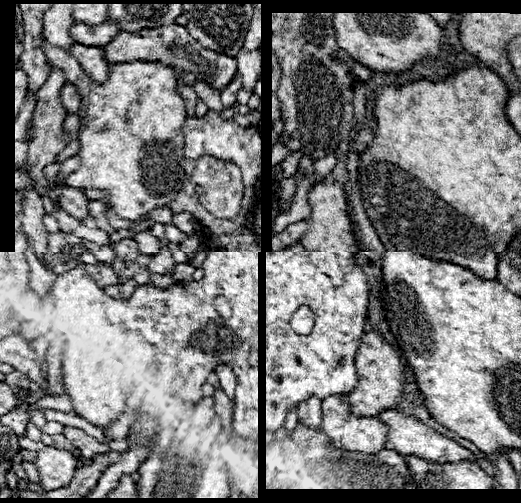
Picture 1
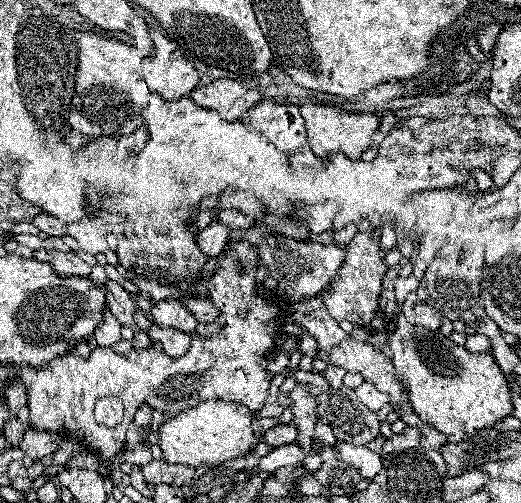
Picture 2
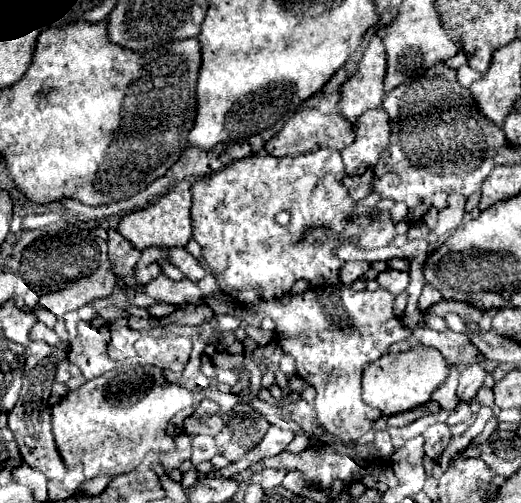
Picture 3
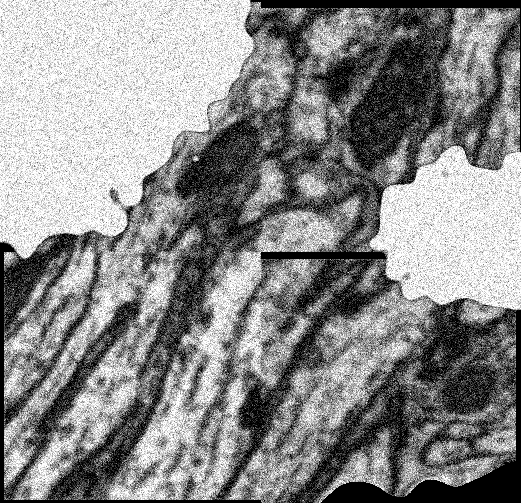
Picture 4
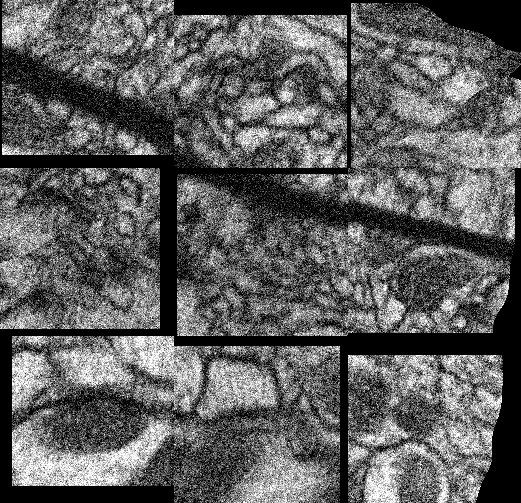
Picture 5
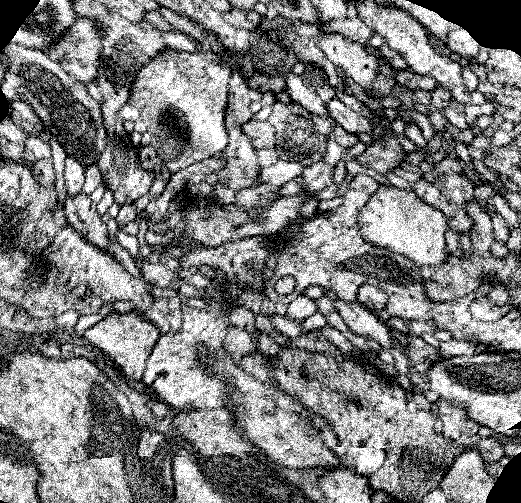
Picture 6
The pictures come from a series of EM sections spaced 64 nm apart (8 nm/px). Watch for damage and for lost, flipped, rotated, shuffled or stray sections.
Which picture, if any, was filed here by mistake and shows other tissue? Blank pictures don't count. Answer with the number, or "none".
4

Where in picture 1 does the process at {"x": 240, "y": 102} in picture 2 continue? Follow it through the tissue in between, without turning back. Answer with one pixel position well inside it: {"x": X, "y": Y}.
{"x": 379, "y": 364}

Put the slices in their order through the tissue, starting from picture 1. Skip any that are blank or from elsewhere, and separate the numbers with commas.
1, 3, 5, 6, 2

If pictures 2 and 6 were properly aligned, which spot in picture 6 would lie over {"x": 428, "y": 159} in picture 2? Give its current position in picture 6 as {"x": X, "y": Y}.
{"x": 79, "y": 277}

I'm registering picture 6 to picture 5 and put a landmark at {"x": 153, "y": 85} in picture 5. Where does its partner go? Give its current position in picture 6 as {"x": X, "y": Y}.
{"x": 435, "y": 174}

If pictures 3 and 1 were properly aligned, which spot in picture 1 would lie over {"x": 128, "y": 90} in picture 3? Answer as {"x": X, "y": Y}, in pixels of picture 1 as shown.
{"x": 477, "y": 230}

